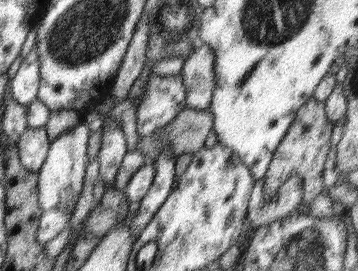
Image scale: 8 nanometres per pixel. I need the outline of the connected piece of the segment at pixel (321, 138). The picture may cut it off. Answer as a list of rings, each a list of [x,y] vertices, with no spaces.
[[[314,97],[307,100],[306,104],[296,111],[295,119],[292,121],[282,143],[276,148],[266,174],[263,177],[263,196],[272,196],[288,178],[294,175],[302,177],[303,180],[303,205],[312,202],[325,188],[322,170],[331,151],[331,132],[334,122],[329,122],[325,104],[318,102]]]

